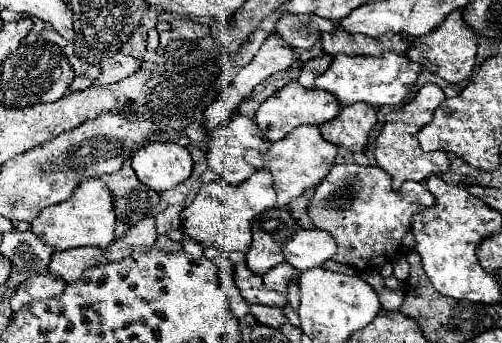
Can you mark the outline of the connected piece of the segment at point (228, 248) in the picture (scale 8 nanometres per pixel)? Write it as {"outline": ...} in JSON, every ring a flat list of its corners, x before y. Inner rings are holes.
{"outline":[[268,170,254,172,240,186,230,186,224,180,204,184,194,202,182,212,182,232,204,248,216,246,222,252,248,252,252,242,252,220,260,212,276,206,276,192,272,188,272,174]]}

